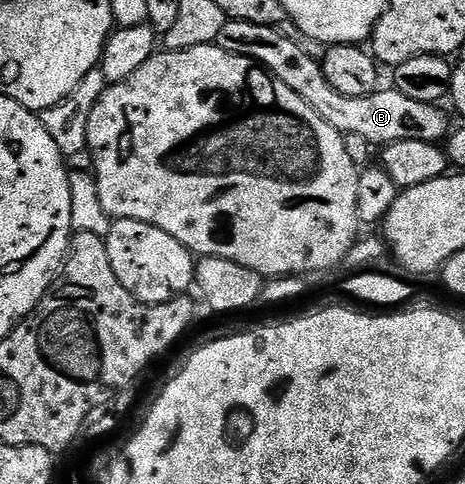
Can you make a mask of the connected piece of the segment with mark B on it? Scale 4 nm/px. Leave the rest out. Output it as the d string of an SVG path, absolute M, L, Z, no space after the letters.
M227 20L221 27L221 35L217 42L222 49L233 55L248 57L257 61L271 76L277 78L293 95L301 95L329 127L333 127L344 135L361 135L373 147L392 145L405 139L418 141L442 142L448 136L447 117L439 110L438 104L417 103L417 99L409 99L409 95L401 95L393 87L380 88L373 95L365 95L361 99L353 99L353 95L341 95L341 91L333 91L325 79L325 71L320 58L305 55L290 39L285 39L278 28L257 23Z

